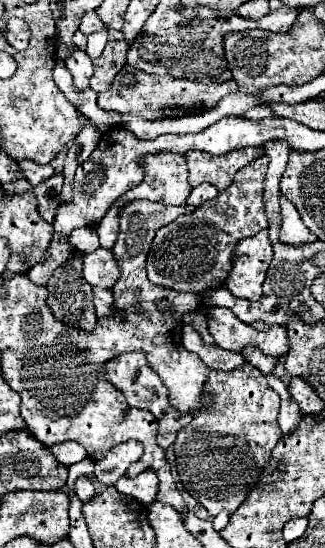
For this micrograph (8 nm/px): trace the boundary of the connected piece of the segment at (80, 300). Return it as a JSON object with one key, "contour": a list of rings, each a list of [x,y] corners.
{"contour":[[[73,251],[71,257],[55,269],[55,273],[51,275],[51,279],[47,281],[47,307],[53,311],[55,319],[69,325],[69,327],[77,327],[83,331],[93,331],[97,325],[97,315],[95,315],[95,307],[93,307],[93,287],[83,279],[83,255],[81,251]]]}

